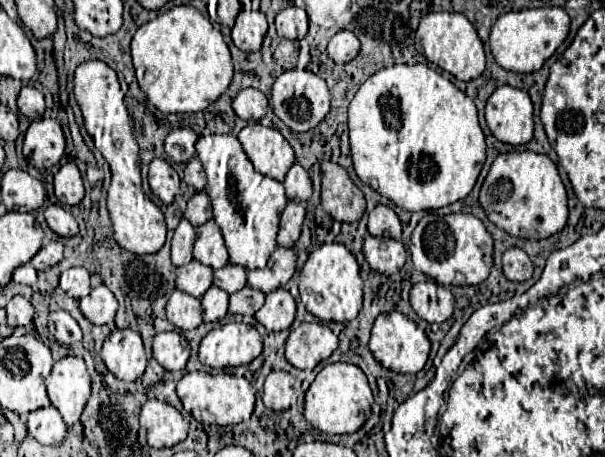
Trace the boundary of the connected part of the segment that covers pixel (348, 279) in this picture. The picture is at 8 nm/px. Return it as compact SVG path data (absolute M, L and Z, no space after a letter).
M321 244L315 248L303 270L299 282L301 300L315 318L325 322L349 322L357 316L363 302L363 280L355 256L343 244Z

